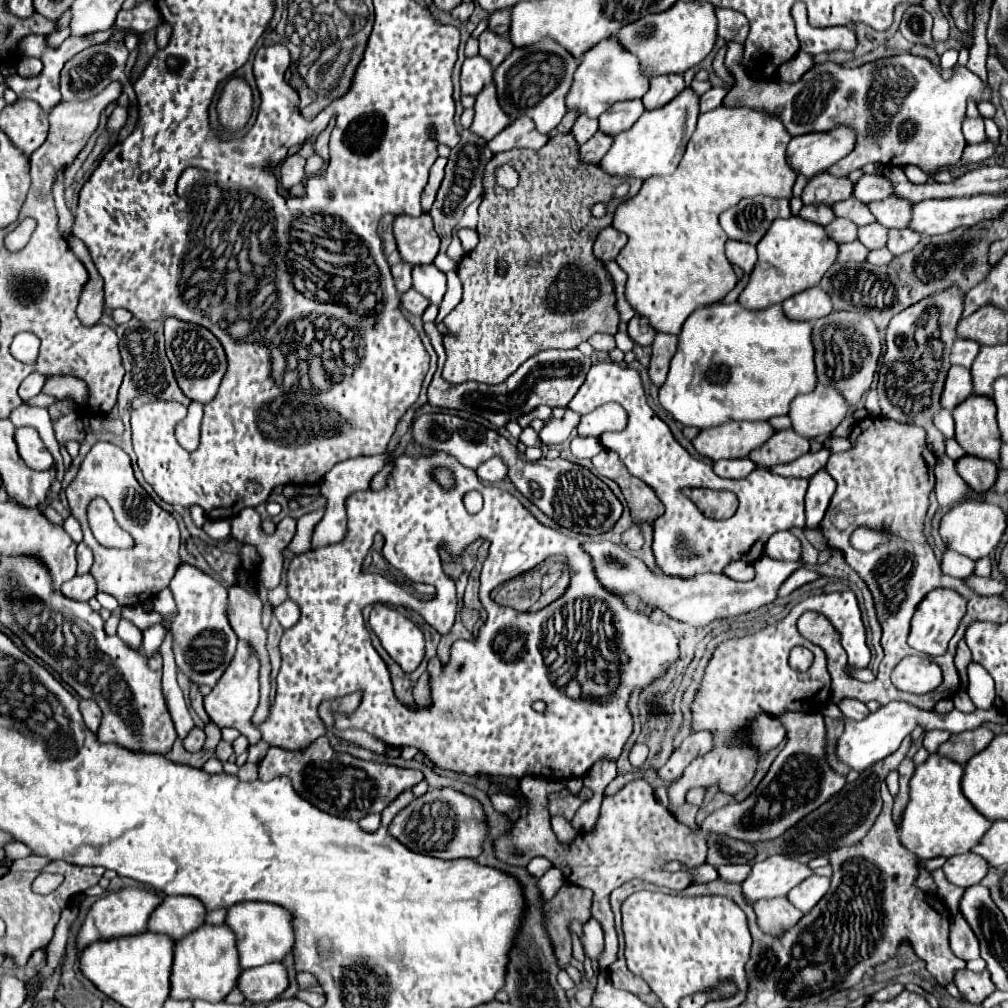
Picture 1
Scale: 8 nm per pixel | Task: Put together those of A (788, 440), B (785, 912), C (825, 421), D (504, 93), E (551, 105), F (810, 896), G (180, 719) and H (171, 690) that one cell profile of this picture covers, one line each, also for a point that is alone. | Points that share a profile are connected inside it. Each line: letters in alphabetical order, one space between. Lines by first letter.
A
B
C
D E
F
G H

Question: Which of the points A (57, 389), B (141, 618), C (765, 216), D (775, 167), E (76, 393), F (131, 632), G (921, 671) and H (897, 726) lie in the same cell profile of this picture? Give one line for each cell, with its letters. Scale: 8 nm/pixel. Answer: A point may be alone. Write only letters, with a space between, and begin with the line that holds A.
A E
B
C
D
F
G
H

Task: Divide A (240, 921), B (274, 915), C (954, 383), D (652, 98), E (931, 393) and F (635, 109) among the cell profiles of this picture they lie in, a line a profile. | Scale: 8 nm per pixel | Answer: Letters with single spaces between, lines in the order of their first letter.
A B
C
D
E
F

